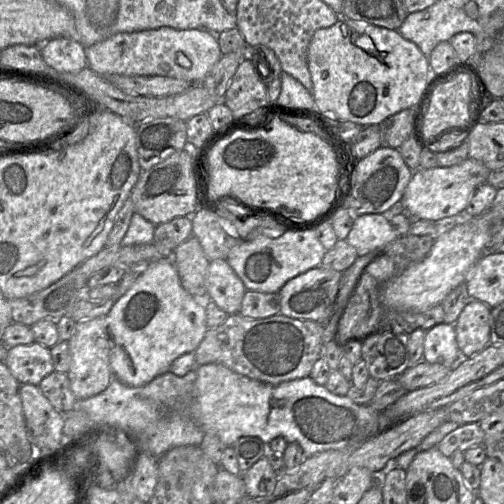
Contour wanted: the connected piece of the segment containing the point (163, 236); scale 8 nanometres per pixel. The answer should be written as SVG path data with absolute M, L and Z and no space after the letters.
M176 217L156 225L153 243L163 258L172 259L172 253L192 235L192 221L188 217Z

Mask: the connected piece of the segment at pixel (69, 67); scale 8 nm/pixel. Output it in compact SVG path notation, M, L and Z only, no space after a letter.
M57 37L40 47L44 61L58 73L76 73L87 67L86 47L70 37Z

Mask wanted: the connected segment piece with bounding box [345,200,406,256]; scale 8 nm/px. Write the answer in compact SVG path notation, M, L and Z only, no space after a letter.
M401 200L383 214L358 215L345 240L355 248L358 256L383 253L384 247L400 236L390 223L390 218L400 213L406 213Z

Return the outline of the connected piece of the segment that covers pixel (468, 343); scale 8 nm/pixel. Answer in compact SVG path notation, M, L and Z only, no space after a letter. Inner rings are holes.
M474 300L464 307L454 323L462 357L472 357L490 344L491 308L493 307Z

